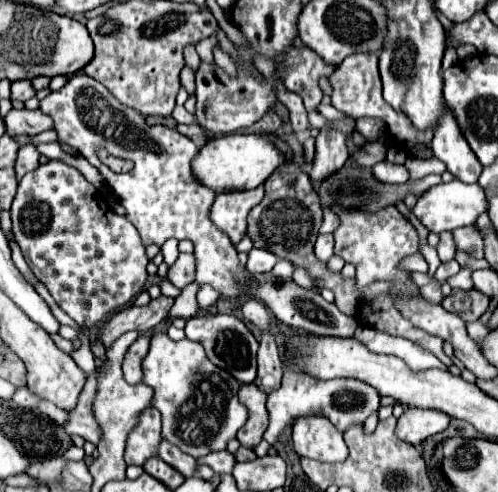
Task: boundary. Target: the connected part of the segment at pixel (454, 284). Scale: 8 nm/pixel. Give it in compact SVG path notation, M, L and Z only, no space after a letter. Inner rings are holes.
M462 268L459 274L455 274L453 278L449 278L447 282L451 284L451 288L459 288L459 290L471 290L473 288L473 278L471 278L471 270Z

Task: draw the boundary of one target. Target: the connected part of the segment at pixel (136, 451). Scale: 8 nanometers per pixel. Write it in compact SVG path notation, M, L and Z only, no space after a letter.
M147 408L135 432L131 432L131 436L127 438L125 462L143 466L147 458L155 456L159 440L161 440L161 414L155 408Z

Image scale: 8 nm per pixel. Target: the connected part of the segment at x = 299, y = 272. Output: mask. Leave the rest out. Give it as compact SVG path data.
M297 268L297 270L293 272L293 278L295 278L295 282L297 282L299 286L307 286L307 288L317 288L317 286L315 286L315 282L313 282L313 278L309 276L309 272L307 272L305 268Z

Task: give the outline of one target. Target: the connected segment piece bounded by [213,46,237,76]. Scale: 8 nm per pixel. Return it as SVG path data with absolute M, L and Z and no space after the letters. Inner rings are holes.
M219 46L215 47L213 50L214 61L221 66L229 76L234 76L236 74L236 66L232 58L223 52Z

